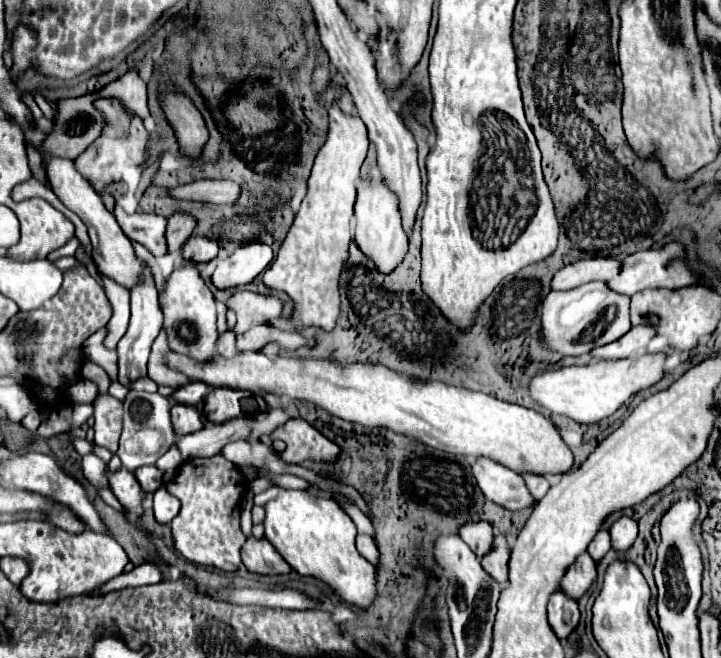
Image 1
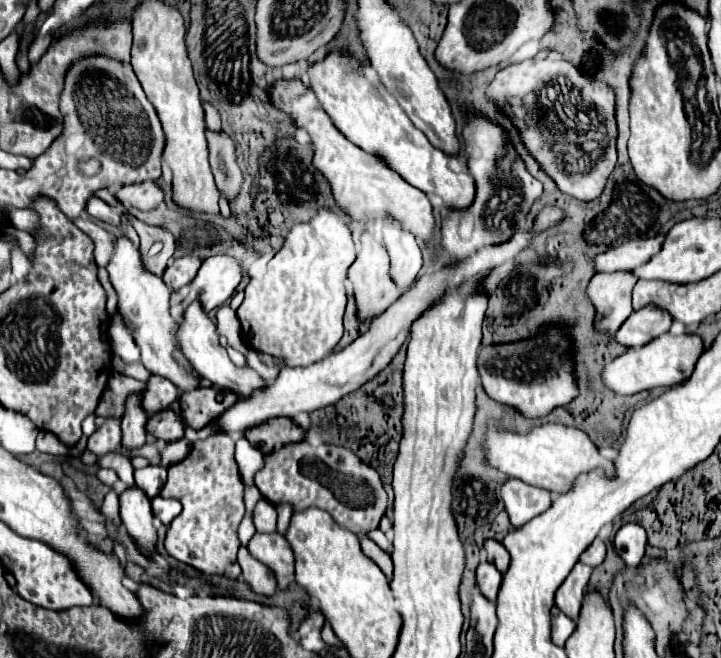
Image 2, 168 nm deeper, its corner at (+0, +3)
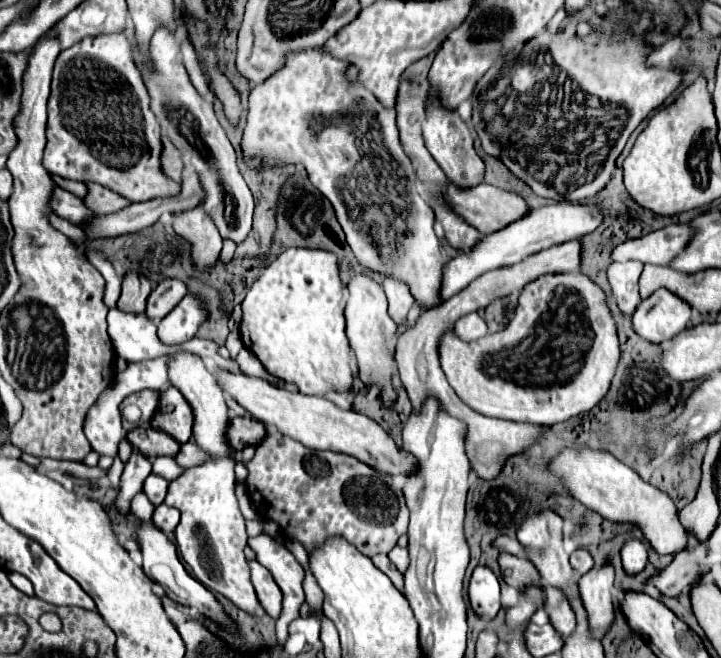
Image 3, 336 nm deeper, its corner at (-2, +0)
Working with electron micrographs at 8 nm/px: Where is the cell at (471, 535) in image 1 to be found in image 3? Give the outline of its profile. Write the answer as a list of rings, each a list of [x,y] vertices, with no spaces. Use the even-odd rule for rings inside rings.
[[[503,554],[503,556],[499,556],[499,566],[501,566],[503,580],[517,590],[523,590],[523,586],[527,586],[527,582],[541,582],[537,568],[527,558]]]

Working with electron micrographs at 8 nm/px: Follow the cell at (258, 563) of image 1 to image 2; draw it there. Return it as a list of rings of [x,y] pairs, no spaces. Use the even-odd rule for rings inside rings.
[[[239,547],[239,565],[243,569],[245,581],[251,585],[251,589],[255,593],[261,593],[261,595],[275,593],[275,589],[277,589],[275,573],[265,563],[255,559],[247,547]]]

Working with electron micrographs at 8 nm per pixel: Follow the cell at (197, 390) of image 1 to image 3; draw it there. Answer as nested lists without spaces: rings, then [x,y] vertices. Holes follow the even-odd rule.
[[[143,390],[143,392],[137,392],[137,394],[127,396],[121,402],[121,406],[119,406],[121,418],[123,418],[123,408],[129,406],[129,404],[135,404],[141,410],[141,418],[137,422],[129,422],[129,420],[123,418],[123,428],[125,430],[131,430],[131,428],[137,428],[141,424],[147,424],[151,420],[151,416],[155,414],[155,410],[157,410],[157,402],[159,402],[159,392],[153,392],[153,390]]]

